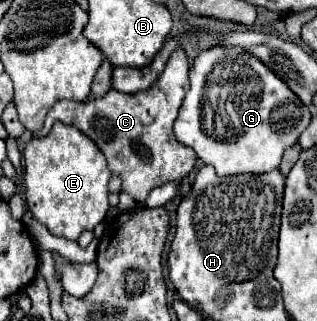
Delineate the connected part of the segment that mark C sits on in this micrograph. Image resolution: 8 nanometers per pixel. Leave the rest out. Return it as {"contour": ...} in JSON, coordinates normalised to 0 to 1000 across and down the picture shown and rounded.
{"contour":[[[552,146],[495,259],[483,259],[489,271],[438,290],[382,290],[350,277],[331,302],[281,321],[180,315],[142,364],[142,389],[126,408],[104,414],[104,427],[145,424],[174,377],[199,377],[256,402],[331,477],[350,533],[388,551],[388,595],[401,595],[426,626],[457,626],[476,589],[533,564],[565,570],[584,545],[609,533],[621,508],[621,483],[596,458],[558,445],[546,421],[546,383],[584,308],[584,283],[596,283],[590,227],[590,171],[577,146]]]}

